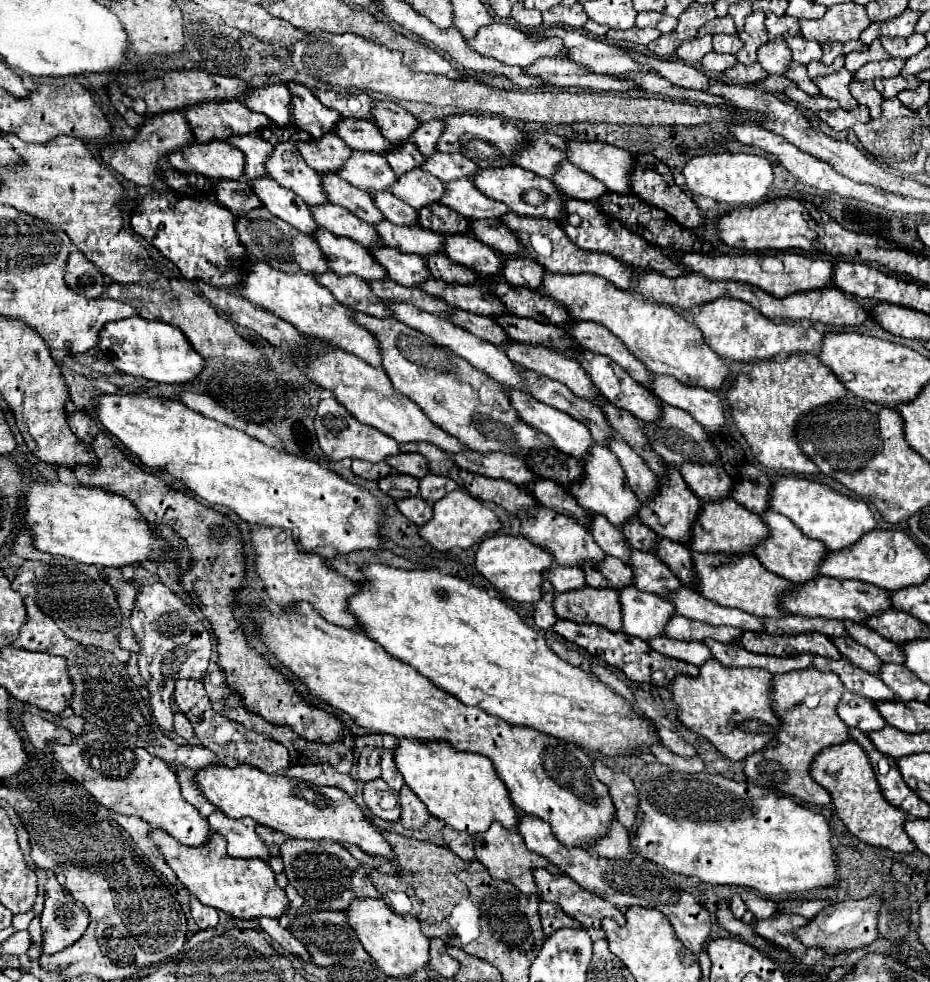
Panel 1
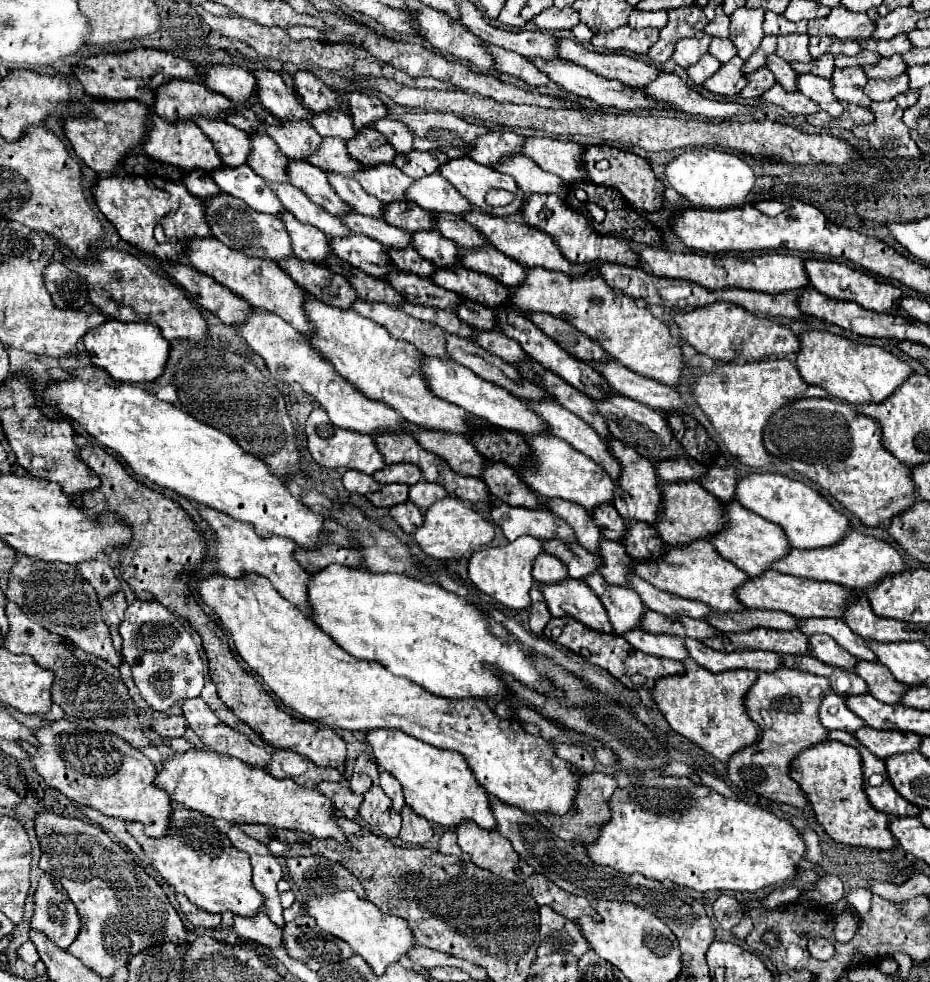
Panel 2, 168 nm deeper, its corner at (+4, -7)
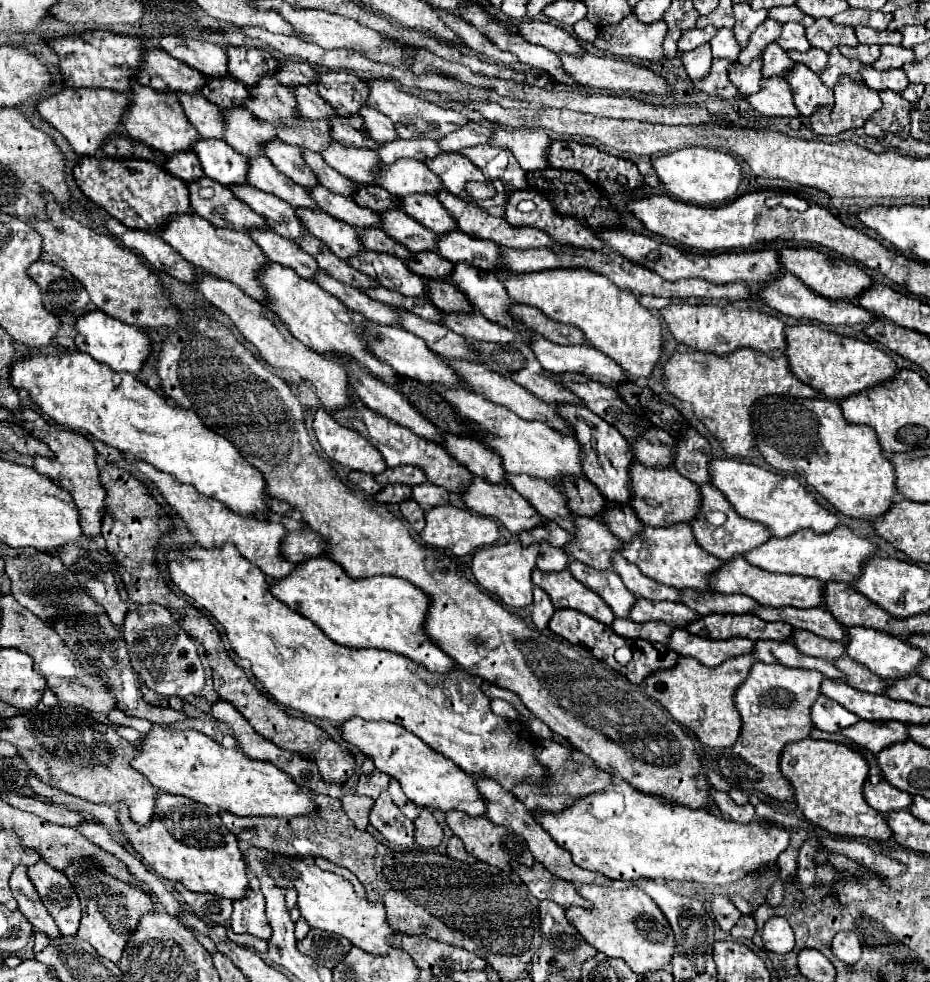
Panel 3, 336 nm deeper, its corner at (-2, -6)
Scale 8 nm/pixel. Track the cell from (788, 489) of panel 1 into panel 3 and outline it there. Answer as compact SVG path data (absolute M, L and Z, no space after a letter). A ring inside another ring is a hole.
M721 458L711 462L711 484L727 496L727 500L743 518L765 524L775 538L791 536L797 530L813 530L815 534L827 534L841 524L833 512L823 508L813 498L813 494L807 492L801 482L789 474L777 474L755 464Z

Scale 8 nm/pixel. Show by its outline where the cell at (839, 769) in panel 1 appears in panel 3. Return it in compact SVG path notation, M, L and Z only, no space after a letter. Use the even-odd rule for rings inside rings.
M805 738L801 742L787 744L781 754L781 772L793 784L797 804L801 812L815 826L849 838L889 840L893 832L887 826L887 818L873 810L863 798L863 782L867 780L867 764L857 750L827 740Z

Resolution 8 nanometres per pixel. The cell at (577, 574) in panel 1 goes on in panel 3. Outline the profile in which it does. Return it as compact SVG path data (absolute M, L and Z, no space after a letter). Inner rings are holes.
M541 542L541 554L537 558L537 568L543 572L563 572L569 566L569 556L565 550L549 546L549 542Z

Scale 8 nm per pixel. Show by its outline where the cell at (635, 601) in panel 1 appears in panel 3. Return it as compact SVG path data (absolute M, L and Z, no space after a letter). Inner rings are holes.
M579 560L569 562L569 572L581 584L585 584L593 592L597 592L611 606L611 610L617 618L629 618L629 610L633 608L633 602L637 602L637 598L625 588L619 574L615 574L613 570L599 572Z

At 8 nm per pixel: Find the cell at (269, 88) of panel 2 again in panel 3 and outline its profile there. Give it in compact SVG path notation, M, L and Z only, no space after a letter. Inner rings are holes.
M227 48L229 56L229 74L239 82L245 82L247 88L257 86L265 74L275 74L279 62L267 50L245 50L245 48Z

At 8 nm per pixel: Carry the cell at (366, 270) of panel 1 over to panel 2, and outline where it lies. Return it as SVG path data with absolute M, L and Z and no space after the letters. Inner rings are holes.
M289 211L281 213L281 221L283 221L283 225L291 237L295 257L323 263L323 259L327 255L331 255L331 249L327 247L327 235L321 233L317 227L301 223Z

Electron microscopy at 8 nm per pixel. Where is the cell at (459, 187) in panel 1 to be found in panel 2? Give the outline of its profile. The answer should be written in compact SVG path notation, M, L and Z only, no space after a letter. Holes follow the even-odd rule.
M433 173L433 175L425 175L421 179L415 179L409 185L409 189L405 191L405 195L413 203L417 203L419 207L423 207L427 211L435 211L435 213L463 215L463 213L475 209L439 173Z

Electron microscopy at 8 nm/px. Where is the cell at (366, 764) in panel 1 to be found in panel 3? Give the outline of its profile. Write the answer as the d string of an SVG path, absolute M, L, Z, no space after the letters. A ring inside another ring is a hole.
M365 758L363 766L361 766L359 784L357 784L357 794L377 798L381 794L381 790L387 790L387 784L389 784L389 776L387 774L381 774L373 766L373 760L371 758Z

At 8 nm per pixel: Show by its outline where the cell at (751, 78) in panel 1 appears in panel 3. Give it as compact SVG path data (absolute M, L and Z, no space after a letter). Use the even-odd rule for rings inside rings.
M715 58L709 76L695 82L697 90L701 90L705 94L721 96L721 98L735 98L739 94L739 90L729 82L729 66L733 66L733 62Z

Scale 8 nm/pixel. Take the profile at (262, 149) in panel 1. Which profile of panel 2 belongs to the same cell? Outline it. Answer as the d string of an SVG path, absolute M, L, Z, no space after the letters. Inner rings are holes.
M195 117L197 127L211 139L213 147L217 149L223 165L237 167L239 163L247 163L247 133L231 127L221 117Z

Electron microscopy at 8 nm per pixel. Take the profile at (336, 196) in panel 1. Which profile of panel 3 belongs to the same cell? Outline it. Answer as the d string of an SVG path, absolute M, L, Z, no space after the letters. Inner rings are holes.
M273 140L263 146L263 154L281 174L291 178L295 184L301 184L303 188L313 188L319 184L317 176L309 170L309 166L305 166L305 160L301 158L301 150L297 146Z

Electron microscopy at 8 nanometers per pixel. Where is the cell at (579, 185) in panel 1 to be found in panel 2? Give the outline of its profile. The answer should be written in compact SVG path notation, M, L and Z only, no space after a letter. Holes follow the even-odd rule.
M523 155L505 157L491 167L499 173L511 175L523 193L555 193L559 197L567 195L565 181L561 181L557 175L547 175L547 171L539 171L531 159L523 159Z

